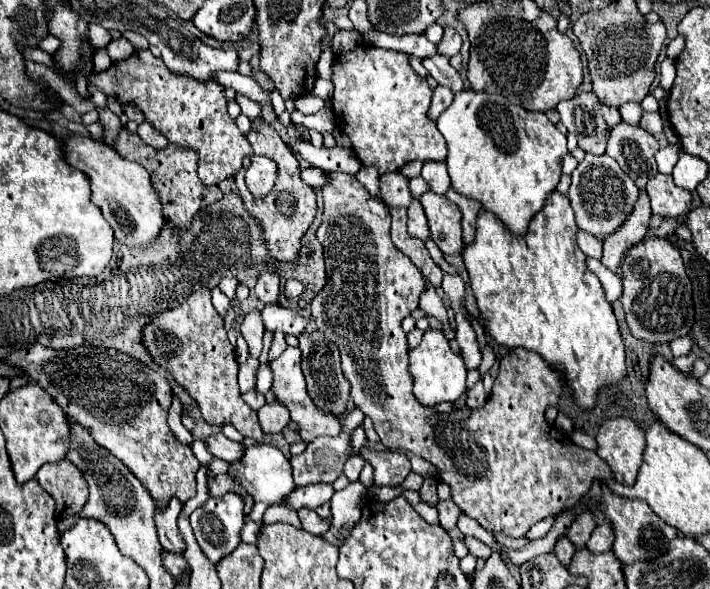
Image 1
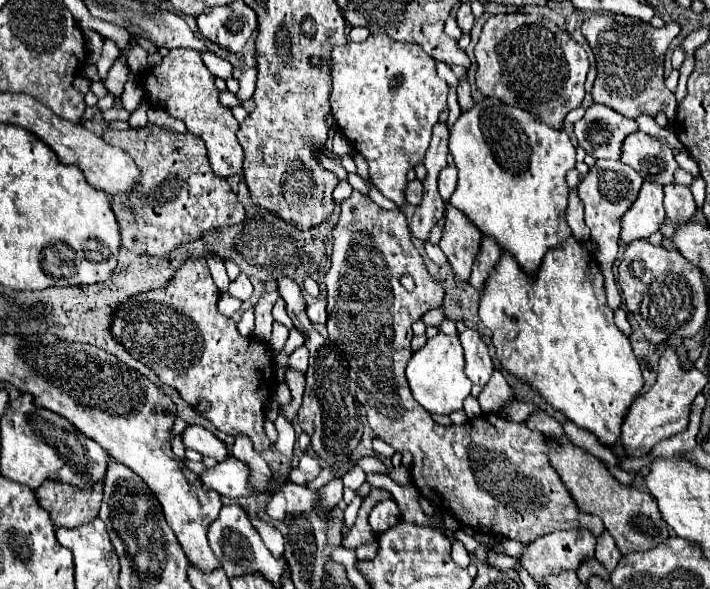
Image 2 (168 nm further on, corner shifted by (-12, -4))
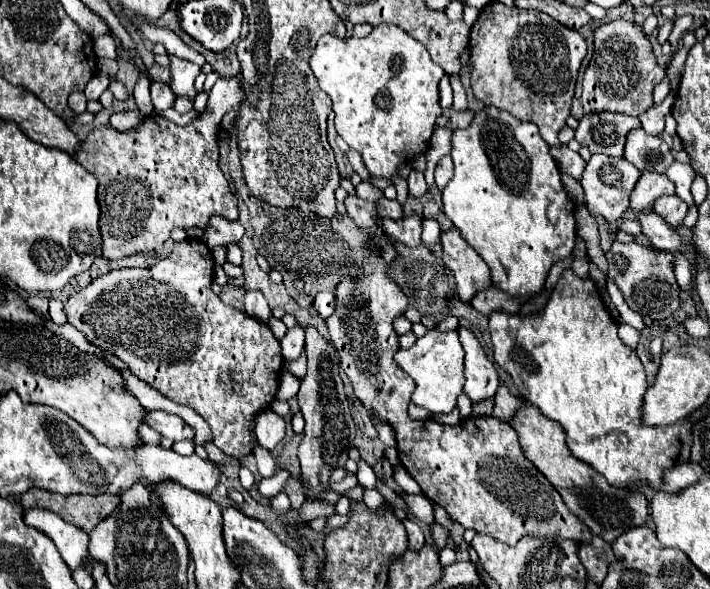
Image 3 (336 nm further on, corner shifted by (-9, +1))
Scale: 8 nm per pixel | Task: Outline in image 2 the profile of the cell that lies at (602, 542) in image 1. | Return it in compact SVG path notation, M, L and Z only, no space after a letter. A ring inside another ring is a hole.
M604 530L598 538L598 544L596 544L596 554L594 554L604 566L608 572L612 572L616 568L616 564L620 562L622 554L618 550L618 546L614 544L614 538Z

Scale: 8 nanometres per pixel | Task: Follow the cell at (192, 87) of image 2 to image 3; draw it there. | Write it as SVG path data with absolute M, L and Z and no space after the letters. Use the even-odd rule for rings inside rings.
M169 57L171 59L171 73L173 73L173 83L171 83L171 89L175 91L177 97L181 95L189 95L189 97L195 97L197 91L193 87L193 81L197 77L197 73L201 71L199 65L195 63L189 63L189 61L183 61L179 57Z

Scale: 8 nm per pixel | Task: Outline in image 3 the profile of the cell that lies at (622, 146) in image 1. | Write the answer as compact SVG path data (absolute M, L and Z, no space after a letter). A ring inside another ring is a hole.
M633 129L627 135L625 159L633 163L639 171L665 173L673 163L669 145L661 137L651 137L643 129Z

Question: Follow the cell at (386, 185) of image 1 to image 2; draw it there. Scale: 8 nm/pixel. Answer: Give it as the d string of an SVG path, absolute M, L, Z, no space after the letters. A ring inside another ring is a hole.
M412 180L412 182L408 182L406 192L404 192L404 198L406 198L408 204L418 206L418 204L422 202L422 182L420 182L420 180Z

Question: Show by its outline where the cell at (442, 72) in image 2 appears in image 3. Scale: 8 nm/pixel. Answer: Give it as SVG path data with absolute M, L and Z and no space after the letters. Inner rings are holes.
M445 75L439 83L439 105L443 109L447 109L447 107L451 107L451 103L453 103L453 91L449 85L449 75Z

